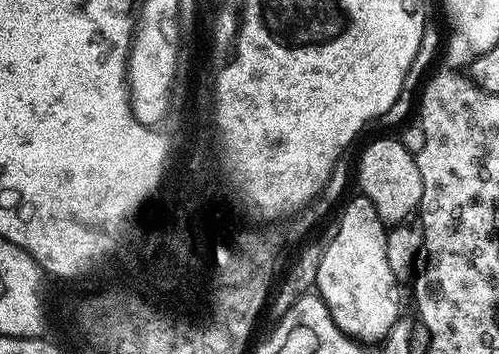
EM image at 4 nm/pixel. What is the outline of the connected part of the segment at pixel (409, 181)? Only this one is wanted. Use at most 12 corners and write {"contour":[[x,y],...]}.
{"contour":[[402,139],[359,156],[359,188],[388,225],[418,209],[423,187]]}

